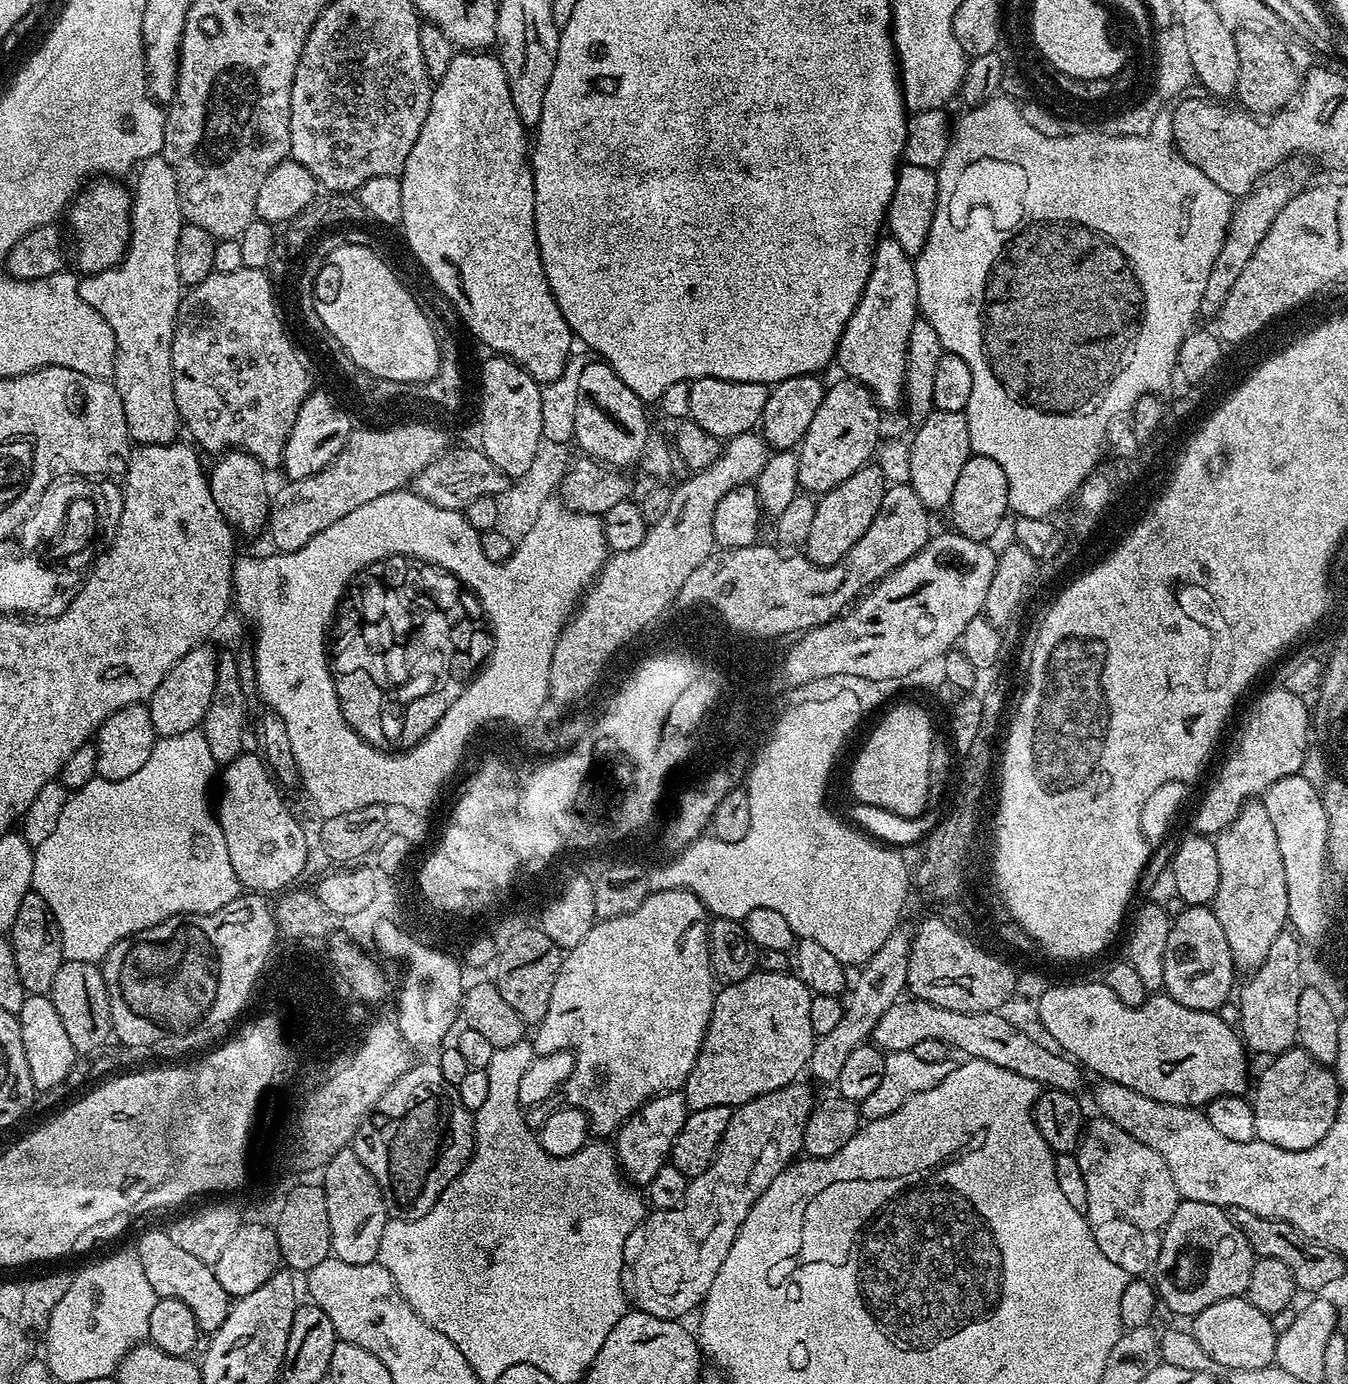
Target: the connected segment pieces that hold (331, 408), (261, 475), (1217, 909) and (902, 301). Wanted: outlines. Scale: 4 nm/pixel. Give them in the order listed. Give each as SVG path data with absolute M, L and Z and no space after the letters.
M314 390L306 398L298 412L298 418L294 418L294 426L290 430L290 438L284 447L284 458L282 461L282 472L288 480L298 478L310 478L310 474L318 474L346 446L350 434L354 430L354 423L348 417L348 412L328 392Z
M229 450L217 460L220 461L210 468L207 478L210 494L214 494L218 510L222 510L222 516L241 537L263 533L268 526L270 507L269 473L264 465L258 462L258 458L243 450Z
M1253 798L1240 808L1234 822L1223 831L1217 833L1214 840L1218 854L1219 884L1215 891L1212 909L1225 931L1226 942L1229 943L1232 961L1242 974L1256 972L1266 960L1271 943L1287 925L1289 912L1289 895L1286 894L1286 874L1283 869L1282 854L1278 849L1278 836L1271 825L1271 819L1263 801Z
M884 238L876 245L872 253L872 269L870 278L862 290L862 298L850 314L850 322L846 330L842 330L840 344L836 348L835 363L849 380L856 380L869 394L881 409L900 408L904 398L904 375L906 374L906 346L910 338L910 326L918 318L918 282L916 281L916 265L913 257L898 246L891 238Z

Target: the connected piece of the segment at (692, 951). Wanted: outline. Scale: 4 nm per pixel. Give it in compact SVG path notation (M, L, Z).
M686 888L652 892L644 899L642 906L638 906L638 910L634 910L630 914L622 914L618 918L609 920L597 919L590 934L586 934L586 938L582 938L582 942L578 942L578 946L567 949L566 955L561 959L558 978L554 982L554 990L550 994L550 1010L546 1010L546 1018L542 1018L542 1022L535 1029L534 1052L536 1056L544 1056L569 1050L576 1057L576 1068L566 1083L569 1100L567 1103L573 1109L581 1110L588 1117L591 1131L595 1135L596 1132L600 1135L597 1137L608 1138L619 1132L620 1125L653 1096L660 1096L664 1092L681 1091L690 1070L694 1070L694 1062L700 1053L718 991L718 981L716 975L712 973L710 950L708 949L709 927L710 913L695 892Z

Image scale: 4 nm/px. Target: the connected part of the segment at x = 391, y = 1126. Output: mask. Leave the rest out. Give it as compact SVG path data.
M413 1063L402 1078L398 1078L382 1094L371 1116L361 1124L350 1145L358 1154L362 1166L374 1174L384 1195L389 1217L398 1220L422 1218L438 1202L442 1190L462 1174L462 1170L472 1161L476 1151L476 1126L473 1113L462 1106L459 1087L442 1078L439 1063Z

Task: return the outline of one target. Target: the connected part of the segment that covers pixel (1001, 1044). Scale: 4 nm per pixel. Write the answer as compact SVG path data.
M901 998L894 1006L890 1006L890 1010L886 1010L886 1014L882 1014L882 1018L878 1018L878 1024L874 1026L870 1040L877 1048L890 1053L910 1051L926 1038L938 1038L946 1042L949 1049L956 1051L957 1048L958 1051L965 1052L965 1057L994 1062L996 1066L1014 1070L1024 1078L1038 1081L1044 1088L1079 1093L1080 1083L1085 1076L1081 1065L1067 1055L1053 1050L1047 1043L1039 1044L1034 1037L1027 1034L1025 1029L1016 1028L1010 1022L1006 1022L999 1011L959 1012L934 1006L925 1000Z

